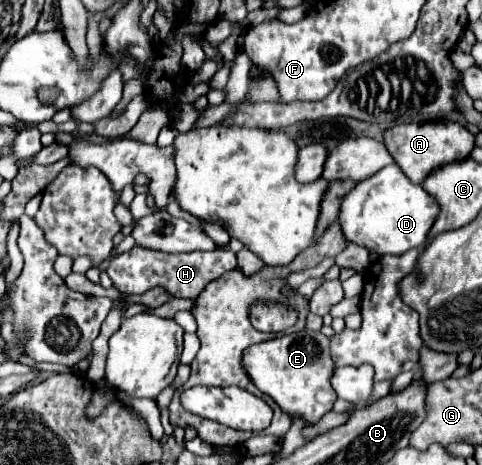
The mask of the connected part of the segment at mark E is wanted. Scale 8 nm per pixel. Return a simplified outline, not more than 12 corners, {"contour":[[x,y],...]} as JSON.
{"contour":[[300,330],[244,350],[252,384],[318,422],[336,402],[330,338]]}

